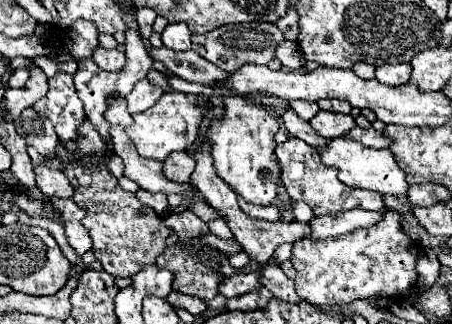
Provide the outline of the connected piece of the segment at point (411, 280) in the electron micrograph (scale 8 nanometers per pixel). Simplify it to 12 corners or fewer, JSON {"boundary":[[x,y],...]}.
{"boundary":[[402,217],[296,241],[296,293],[312,305],[404,299],[420,247]]}

